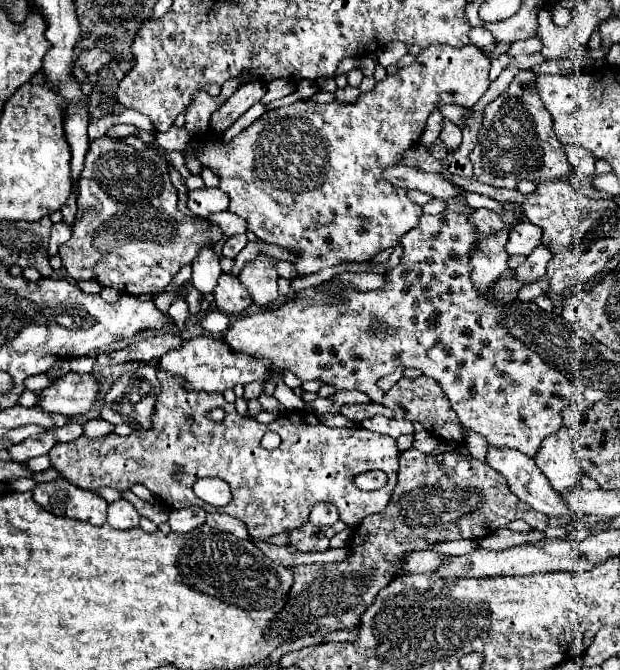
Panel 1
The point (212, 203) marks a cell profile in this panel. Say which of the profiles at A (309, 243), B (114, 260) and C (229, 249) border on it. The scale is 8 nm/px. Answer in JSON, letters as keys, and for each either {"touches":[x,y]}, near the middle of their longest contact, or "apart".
{"A":{"touches":[228,196]},"B":{"touches":[200,217]},"C":"apart"}

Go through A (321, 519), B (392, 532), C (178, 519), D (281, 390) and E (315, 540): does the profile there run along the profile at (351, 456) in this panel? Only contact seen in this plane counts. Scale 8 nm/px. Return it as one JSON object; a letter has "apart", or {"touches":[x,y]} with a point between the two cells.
{"A":{"touches":[322,502]},"B":{"touches":[388,500]},"C":{"touches":[190,505]},"D":{"touches":[295,409]},"E":{"touches":[298,527]}}

